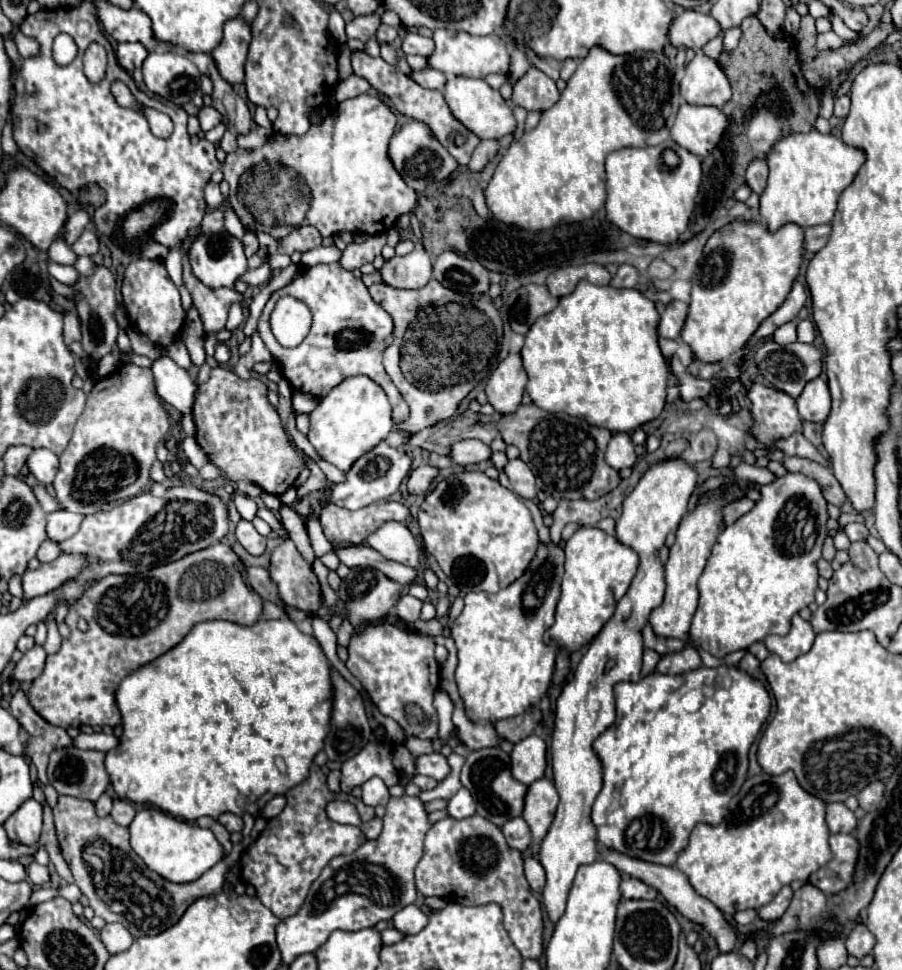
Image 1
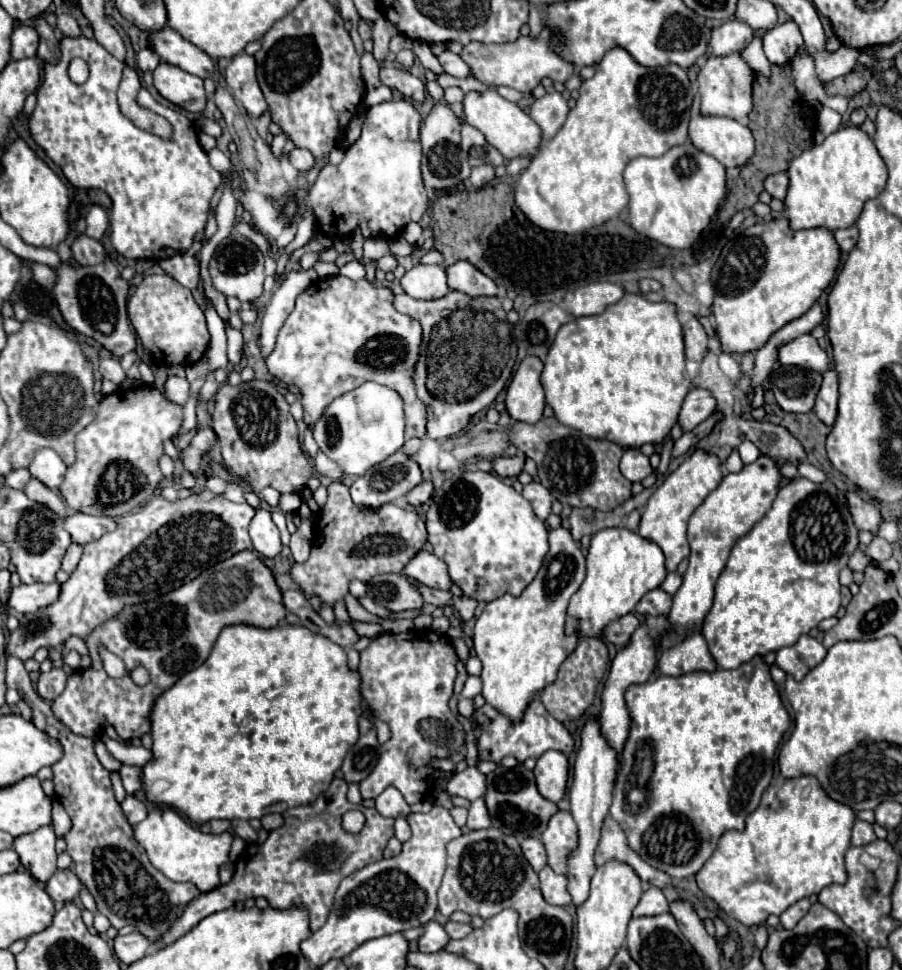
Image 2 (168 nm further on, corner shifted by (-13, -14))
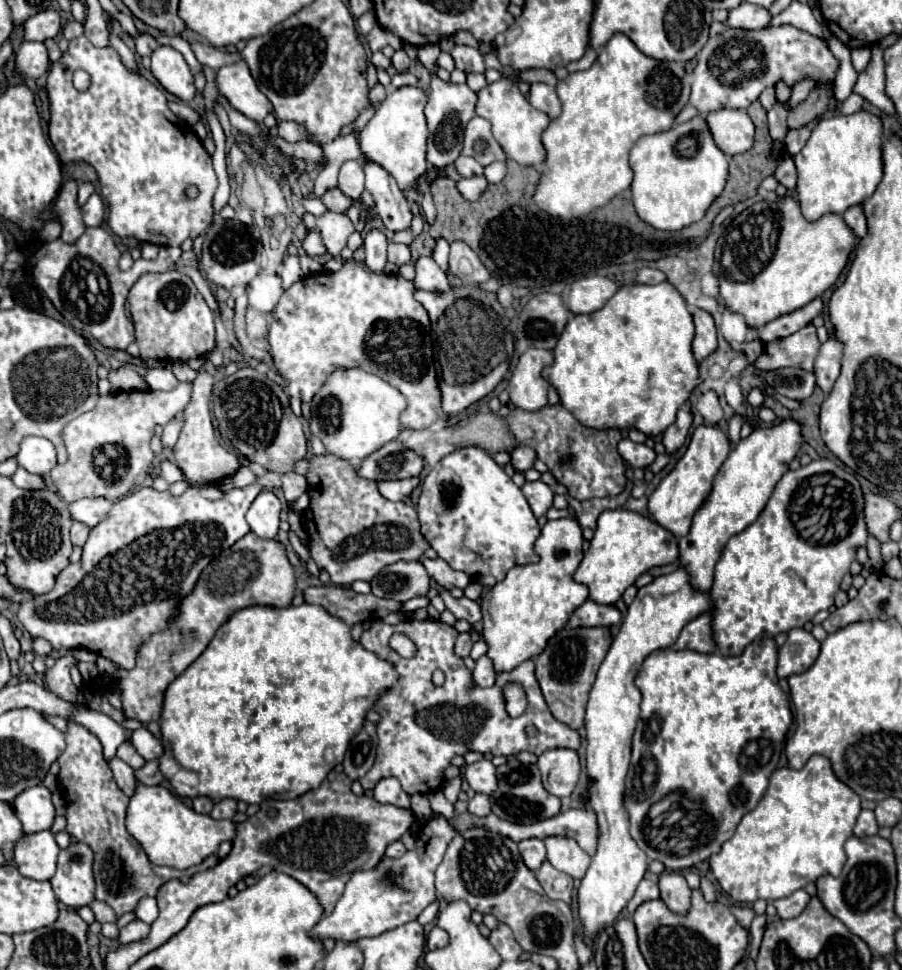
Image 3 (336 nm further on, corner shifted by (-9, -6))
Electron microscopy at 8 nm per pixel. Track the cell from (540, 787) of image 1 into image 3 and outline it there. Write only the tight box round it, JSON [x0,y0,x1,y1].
[543,836,591,878]

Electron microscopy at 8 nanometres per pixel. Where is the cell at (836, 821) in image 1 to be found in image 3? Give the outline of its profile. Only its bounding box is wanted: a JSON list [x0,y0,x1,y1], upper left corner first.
[855,810,879,838]

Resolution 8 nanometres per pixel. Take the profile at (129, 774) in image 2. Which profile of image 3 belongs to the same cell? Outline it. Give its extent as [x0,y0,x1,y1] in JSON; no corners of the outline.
[135,760,163,786]

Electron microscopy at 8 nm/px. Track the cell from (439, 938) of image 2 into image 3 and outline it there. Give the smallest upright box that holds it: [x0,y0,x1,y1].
[427,926,449,950]

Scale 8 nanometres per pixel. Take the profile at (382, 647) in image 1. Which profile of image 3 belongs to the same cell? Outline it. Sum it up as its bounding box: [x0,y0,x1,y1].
[359,620,581,794]

